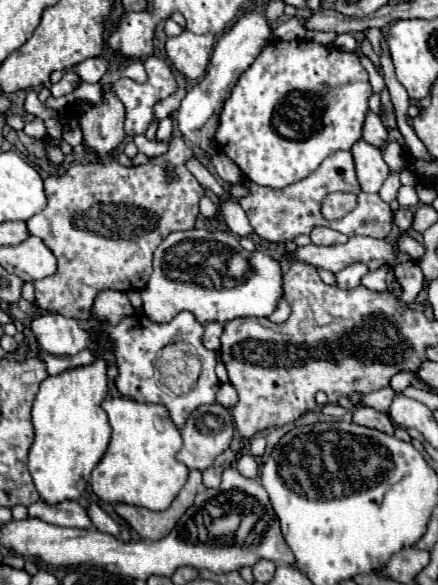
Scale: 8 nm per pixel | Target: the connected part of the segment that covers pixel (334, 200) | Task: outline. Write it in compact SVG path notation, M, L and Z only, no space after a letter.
M333 192L325 196L321 204L321 214L327 220L339 220L347 212L351 212L357 206L357 194L345 194L345 192Z

